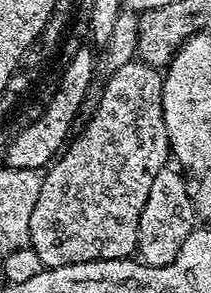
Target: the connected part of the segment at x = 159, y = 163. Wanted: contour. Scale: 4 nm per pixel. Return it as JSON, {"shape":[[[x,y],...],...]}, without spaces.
{"shape":[[[134,60],[123,64],[123,68],[119,68],[119,72],[108,75],[104,81],[105,87],[101,90],[101,99],[97,102],[97,111],[90,116],[89,123],[85,126],[85,131],[78,138],[76,135],[64,147],[63,153],[44,171],[41,179],[41,191],[35,200],[35,208],[31,212],[29,246],[35,256],[41,261],[42,267],[45,268],[79,264],[80,262],[90,262],[91,260],[115,260],[116,258],[130,257],[139,246],[139,224],[143,216],[143,208],[147,204],[147,192],[151,192],[151,183],[155,181],[155,176],[159,176],[159,172],[171,158],[167,124],[163,120],[163,84],[165,79],[162,71],[153,66],[148,66],[143,61]]]}

